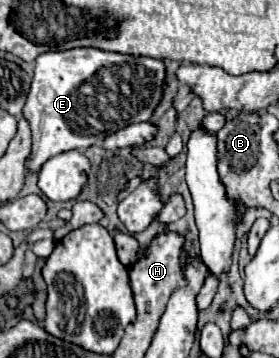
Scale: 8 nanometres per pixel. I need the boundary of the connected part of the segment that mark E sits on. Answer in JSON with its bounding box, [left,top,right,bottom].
[22,48,166,172]

